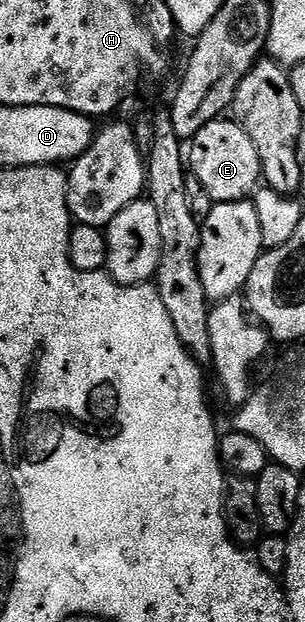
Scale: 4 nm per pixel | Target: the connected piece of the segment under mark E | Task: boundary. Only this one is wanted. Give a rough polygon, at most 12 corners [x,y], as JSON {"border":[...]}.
{"border":[[234,119],[190,138],[189,169],[212,202],[260,188],[253,139]]}

